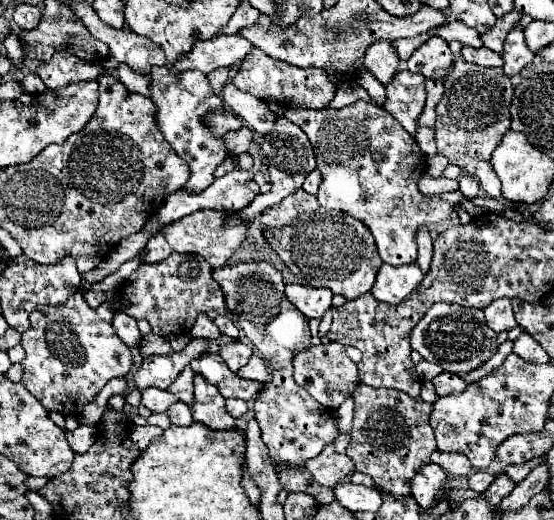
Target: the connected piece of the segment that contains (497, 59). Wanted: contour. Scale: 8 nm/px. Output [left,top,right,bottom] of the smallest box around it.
[462,47,502,67]

